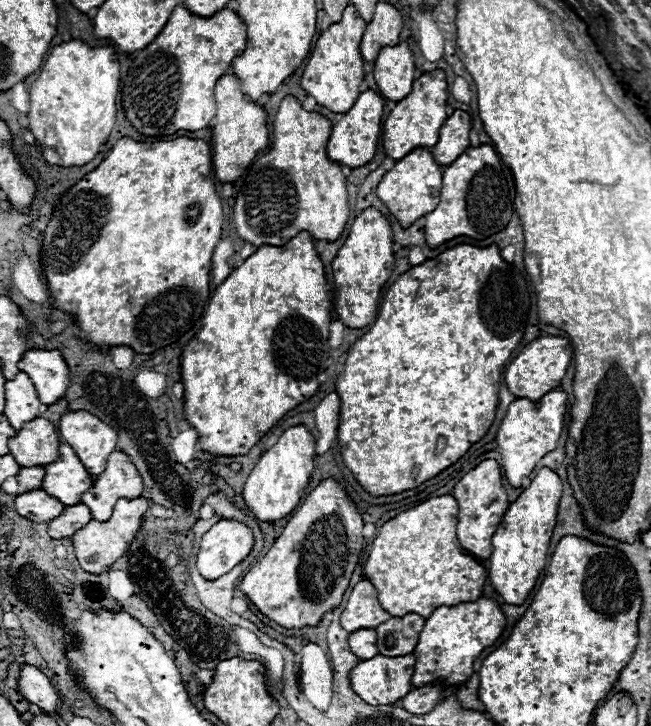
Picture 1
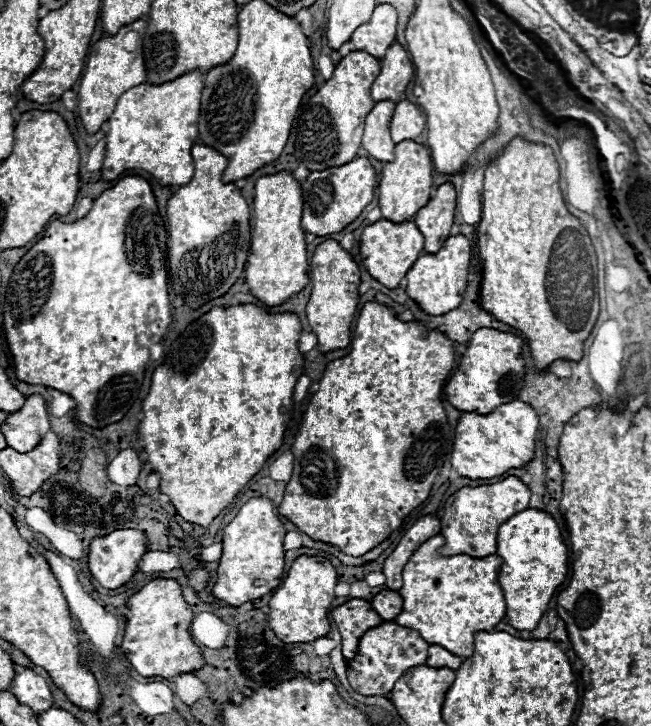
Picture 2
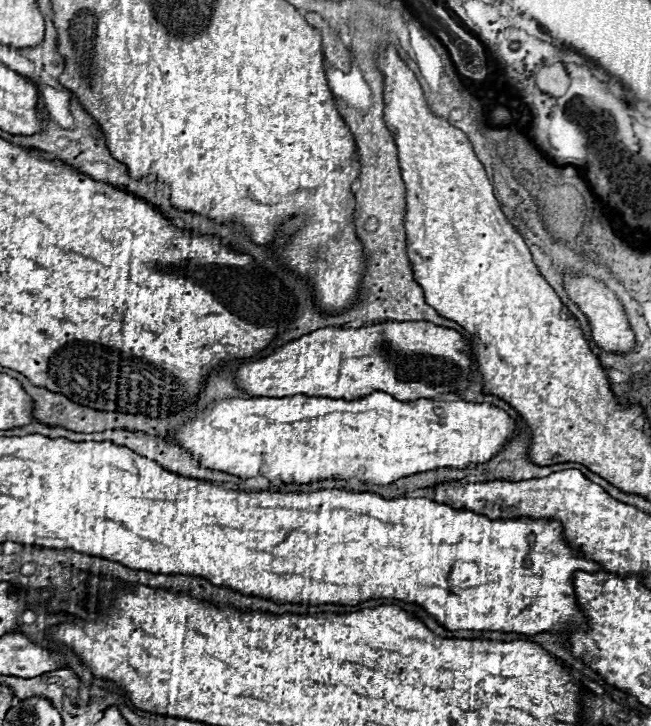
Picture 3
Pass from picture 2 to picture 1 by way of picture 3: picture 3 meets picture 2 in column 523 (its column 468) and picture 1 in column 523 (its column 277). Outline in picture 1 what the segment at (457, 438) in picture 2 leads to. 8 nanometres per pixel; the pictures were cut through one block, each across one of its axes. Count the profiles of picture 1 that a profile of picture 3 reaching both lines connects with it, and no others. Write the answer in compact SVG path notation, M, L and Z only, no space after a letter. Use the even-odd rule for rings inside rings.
M552 390L552 392L544 394L540 400L516 398L508 406L504 420L500 422L496 442L498 442L498 452L502 454L506 480L514 488L522 486L522 480L532 474L532 470L536 468L536 464L542 456L556 450L558 438L562 434L566 406L568 406L568 394L562 390Z

